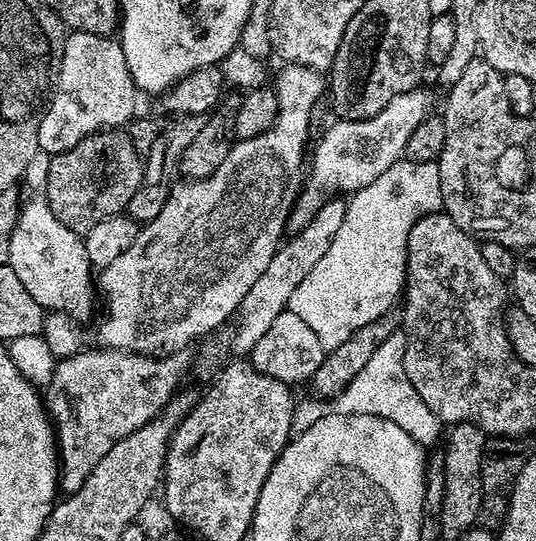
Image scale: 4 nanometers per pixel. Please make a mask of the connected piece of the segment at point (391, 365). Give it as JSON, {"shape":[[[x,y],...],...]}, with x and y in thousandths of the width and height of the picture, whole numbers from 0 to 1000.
{"shape":[[[741,614],[713,634],[698,658],[683,671],[683,680],[668,688],[657,708],[625,738],[625,756],[638,765],[681,765],[683,769],[713,769],[720,776],[735,776],[743,791],[765,799],[780,823],[806,828],[812,817],[825,810],[825,782],[802,754],[772,725],[772,710],[765,710],[765,695],[757,695],[754,678],[754,638],[761,627],[759,616]]]}

